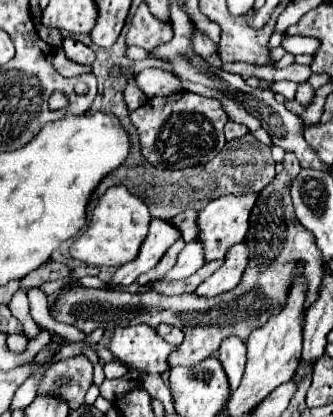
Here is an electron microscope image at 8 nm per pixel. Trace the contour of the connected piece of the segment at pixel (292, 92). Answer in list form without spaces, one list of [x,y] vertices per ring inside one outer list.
[[[292,81],[275,82],[269,89],[283,95],[287,100],[292,100],[296,95],[297,83]]]

